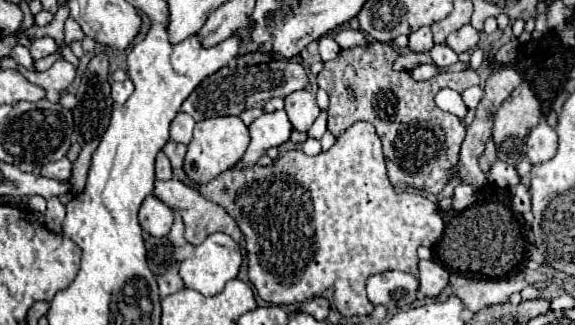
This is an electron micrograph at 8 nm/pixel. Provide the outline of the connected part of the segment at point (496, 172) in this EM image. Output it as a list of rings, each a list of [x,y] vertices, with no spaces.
[[[493,164],[493,166],[489,166],[487,180],[497,184],[499,188],[501,186],[515,186],[515,184],[521,182],[521,178],[517,176],[515,168],[509,166],[509,164]]]

